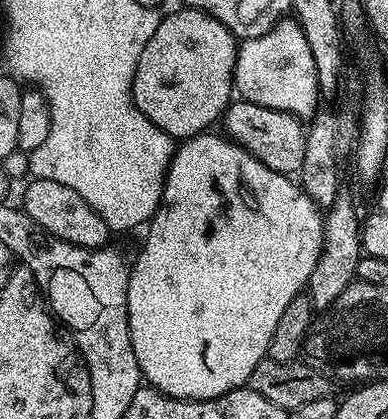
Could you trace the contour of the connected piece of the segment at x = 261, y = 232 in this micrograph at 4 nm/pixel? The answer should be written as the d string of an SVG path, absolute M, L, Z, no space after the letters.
M207 130L177 145L174 155L170 157L170 169L166 172L162 200L148 221L148 227L145 229L146 241L143 242L138 257L132 260L130 269L126 295L128 306L126 321L130 327L132 350L136 354L136 362L142 371L143 381L173 400L211 400L249 385L252 370L256 370L258 363L267 359L268 342L276 330L276 322L280 322L288 302L292 302L292 298L296 298L307 287L309 276L316 267L322 248L324 216L318 205L312 202L312 198L308 198L301 183L276 170L268 170L264 162L248 154L248 150L234 143L229 136L225 134L217 136L216 133L217 131Z

